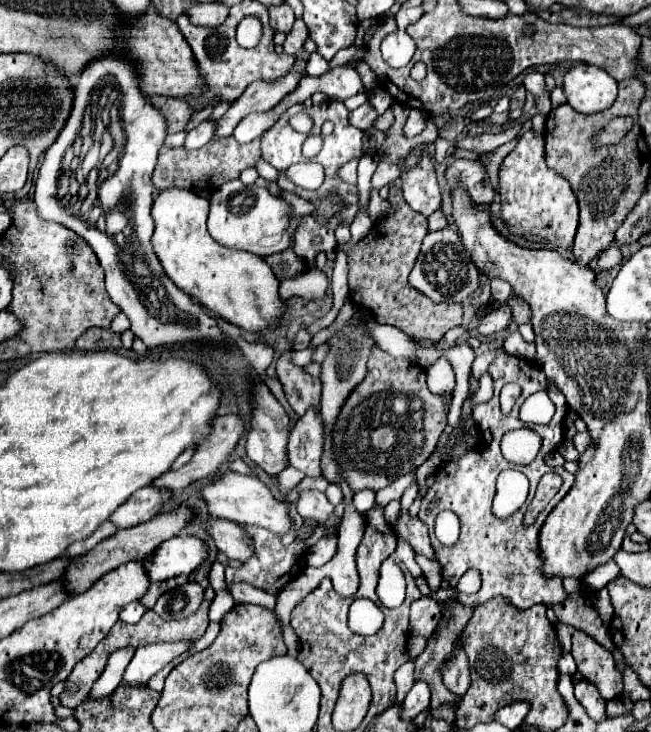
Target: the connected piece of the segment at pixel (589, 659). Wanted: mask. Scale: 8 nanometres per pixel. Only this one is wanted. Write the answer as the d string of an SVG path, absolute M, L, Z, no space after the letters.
M582 631L572 633L572 657L586 679L594 683L605 701L622 695L622 673L616 671L614 657Z

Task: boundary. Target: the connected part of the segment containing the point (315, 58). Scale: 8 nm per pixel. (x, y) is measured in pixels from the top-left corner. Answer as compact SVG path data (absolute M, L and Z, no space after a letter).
M312 53L312 55L310 55L308 65L306 65L306 73L308 73L310 77L320 77L320 75L324 75L328 69L328 63L322 59L322 55L318 55L318 53Z

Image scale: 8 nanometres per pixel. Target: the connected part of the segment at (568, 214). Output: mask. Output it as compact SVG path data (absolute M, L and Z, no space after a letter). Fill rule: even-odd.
M526 131L506 155L500 165L500 217L514 235L538 237L556 247L572 247L578 229L578 201L570 183L560 173L550 171L544 157L544 133L534 135L534 131ZM552 181L560 183L560 187L552 187Z

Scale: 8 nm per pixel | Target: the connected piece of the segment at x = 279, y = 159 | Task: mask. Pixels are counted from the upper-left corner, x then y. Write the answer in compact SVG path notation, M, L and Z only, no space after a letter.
M302 103L292 105L274 125L268 133L262 135L262 157L276 167L280 173L284 173L290 165L294 163L302 163L302 143L306 139L306 135L296 133L290 125L288 119L294 113L306 111L306 107Z

